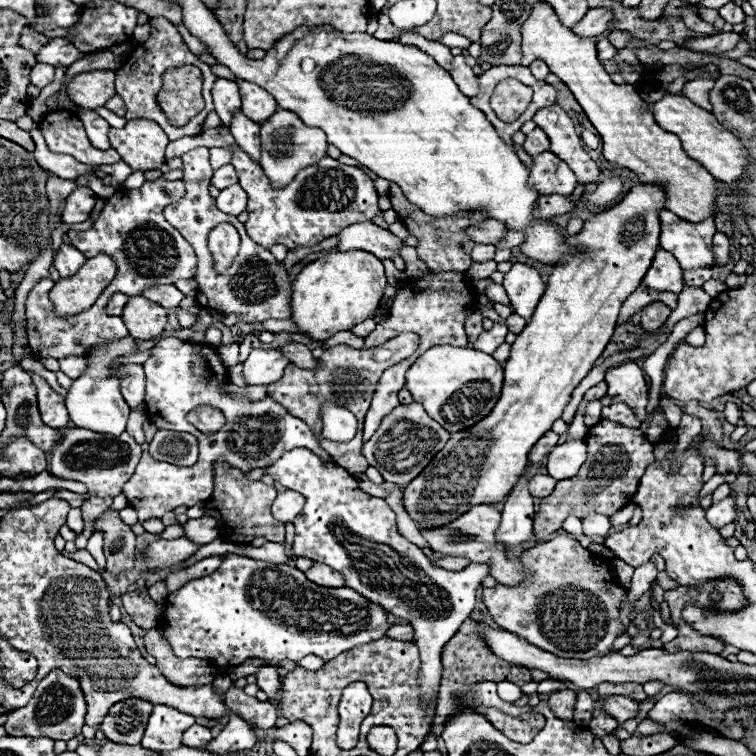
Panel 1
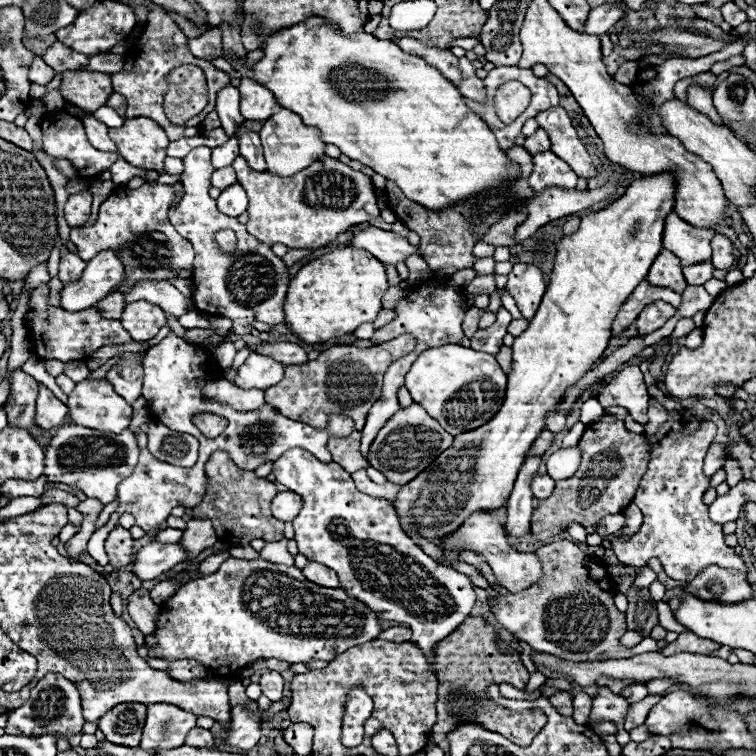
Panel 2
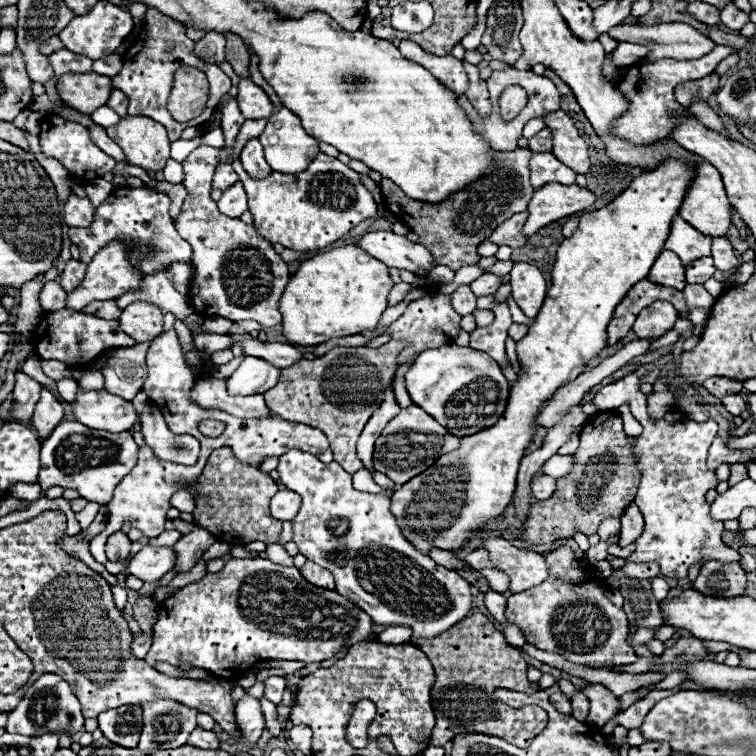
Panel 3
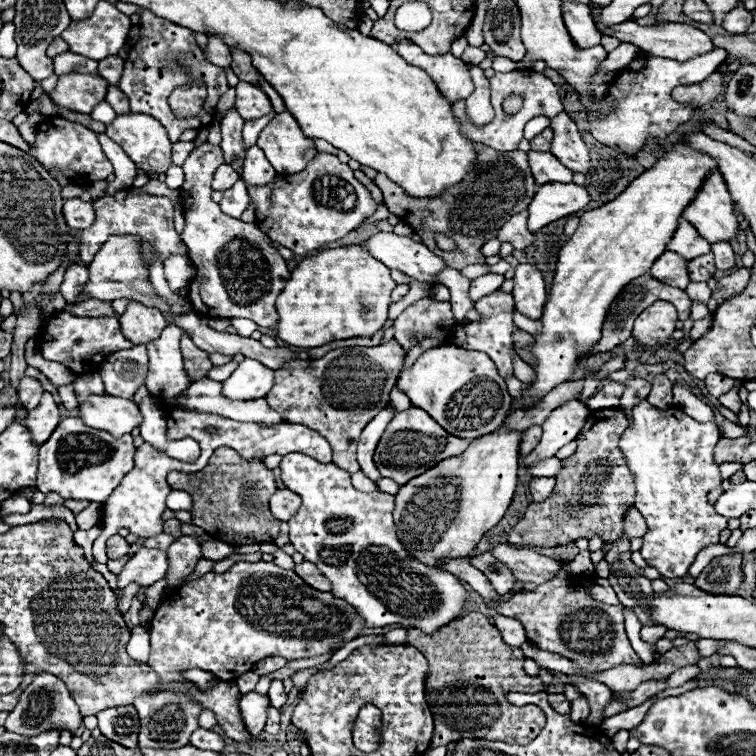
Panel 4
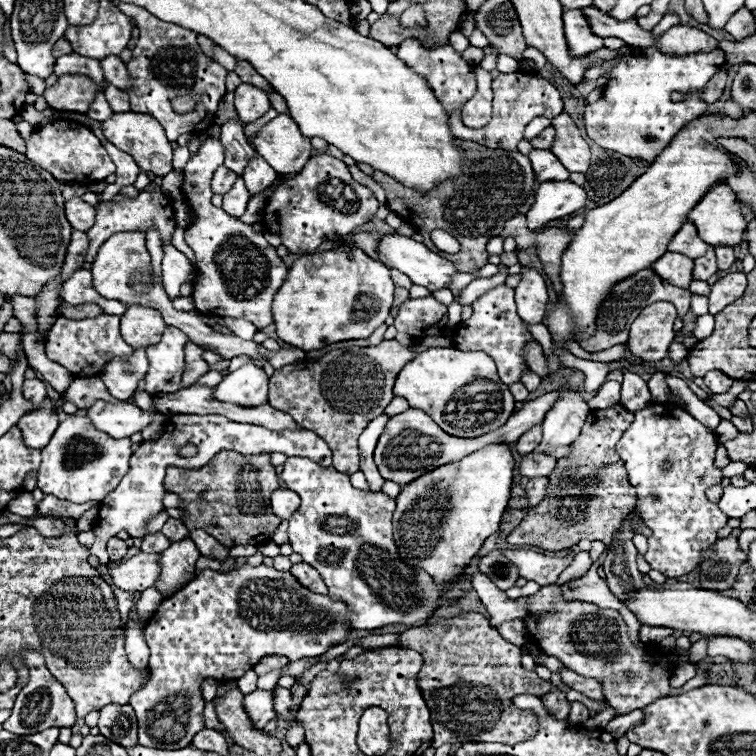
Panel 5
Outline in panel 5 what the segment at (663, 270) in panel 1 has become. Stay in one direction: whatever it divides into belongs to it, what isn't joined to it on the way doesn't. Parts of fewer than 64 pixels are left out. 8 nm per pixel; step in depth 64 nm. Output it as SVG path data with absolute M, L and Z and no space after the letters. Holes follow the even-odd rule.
M666 252L660 260L652 264L652 268L660 278L664 278L672 286L688 288L692 282L692 260L684 258L684 254Z

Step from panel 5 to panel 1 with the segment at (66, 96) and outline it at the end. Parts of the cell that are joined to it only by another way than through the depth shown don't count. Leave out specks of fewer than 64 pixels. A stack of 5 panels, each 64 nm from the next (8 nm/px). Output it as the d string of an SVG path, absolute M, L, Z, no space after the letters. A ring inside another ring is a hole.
M94 70L78 74L68 84L68 96L72 102L76 102L82 108L100 108L104 106L114 92L114 72L112 70Z

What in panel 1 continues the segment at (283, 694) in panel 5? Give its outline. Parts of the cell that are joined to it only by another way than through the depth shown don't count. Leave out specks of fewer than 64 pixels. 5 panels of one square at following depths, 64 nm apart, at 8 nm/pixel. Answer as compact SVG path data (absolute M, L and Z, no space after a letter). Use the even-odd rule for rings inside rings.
M262 666L262 668L258 668L258 672L254 676L256 676L256 684L260 686L260 690L264 690L270 698L278 696L280 676L274 666Z

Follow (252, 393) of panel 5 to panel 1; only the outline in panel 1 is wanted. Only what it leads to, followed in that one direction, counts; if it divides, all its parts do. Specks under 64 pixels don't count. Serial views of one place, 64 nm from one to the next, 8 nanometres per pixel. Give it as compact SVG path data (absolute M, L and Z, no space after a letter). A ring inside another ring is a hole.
M252 348L248 360L244 362L244 378L248 384L272 384L282 378L284 368L290 360L278 348Z

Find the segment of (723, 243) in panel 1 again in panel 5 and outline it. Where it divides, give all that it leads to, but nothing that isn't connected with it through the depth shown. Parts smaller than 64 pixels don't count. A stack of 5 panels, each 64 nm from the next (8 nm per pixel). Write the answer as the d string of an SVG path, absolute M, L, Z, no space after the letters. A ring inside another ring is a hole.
M716 246L716 260L720 270L728 270L734 264L734 252L730 246Z

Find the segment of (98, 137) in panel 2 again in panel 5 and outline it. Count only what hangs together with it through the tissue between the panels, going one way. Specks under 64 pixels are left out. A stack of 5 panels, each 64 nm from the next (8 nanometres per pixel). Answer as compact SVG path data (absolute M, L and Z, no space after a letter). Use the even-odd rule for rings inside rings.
M104 140L104 148L110 154L112 162L116 164L116 182L106 186L106 190L100 194L100 200L108 200L114 194L118 194L124 186L132 186L136 182L136 176L140 174L140 168L136 166L136 162L130 154L124 154L116 146L112 146L108 140Z

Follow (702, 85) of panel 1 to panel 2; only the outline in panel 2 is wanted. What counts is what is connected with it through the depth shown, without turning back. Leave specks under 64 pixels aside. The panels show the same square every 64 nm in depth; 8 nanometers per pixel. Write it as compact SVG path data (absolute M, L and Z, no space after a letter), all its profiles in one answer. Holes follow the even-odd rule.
M690 86L690 88L688 88L688 104L692 104L696 110L702 110L702 114L706 112L708 116L712 116L712 122L720 122L720 116L716 114L716 108L714 108L714 104L712 104L710 94L712 94L710 88Z

